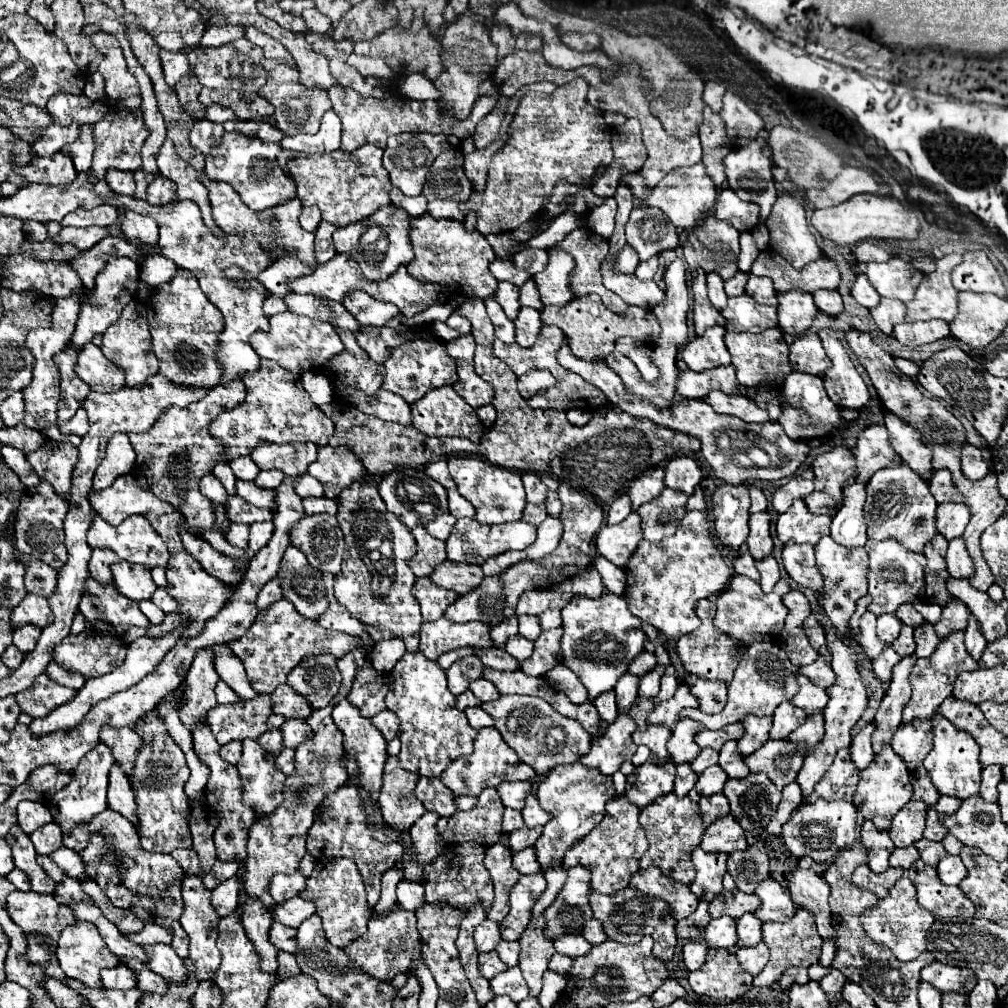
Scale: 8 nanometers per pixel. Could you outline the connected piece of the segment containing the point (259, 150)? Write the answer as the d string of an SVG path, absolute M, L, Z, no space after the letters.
M228 133L224 135L222 143L210 151L206 159L206 175L212 181L230 183L250 209L262 211L266 207L274 207L278 203L284 203L284 199L292 199L296 195L292 177L288 177L278 167L276 155L280 149L280 143L262 143L260 139L248 139L240 133Z

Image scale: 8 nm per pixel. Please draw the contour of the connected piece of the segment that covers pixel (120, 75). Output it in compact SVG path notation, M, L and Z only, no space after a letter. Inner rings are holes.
M108 33L92 35L94 47L104 55L98 65L98 73L106 81L106 99L112 107L138 111L140 109L140 91L136 79L126 71L126 61L118 41Z

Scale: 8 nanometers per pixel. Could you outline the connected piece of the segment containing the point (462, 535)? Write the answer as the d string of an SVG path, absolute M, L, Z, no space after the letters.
M458 519L454 531L446 539L446 553L448 553L450 561L482 565L488 557L510 551L510 549L524 549L534 539L536 539L536 527L526 523L526 521L500 523L500 525L482 525L476 519Z

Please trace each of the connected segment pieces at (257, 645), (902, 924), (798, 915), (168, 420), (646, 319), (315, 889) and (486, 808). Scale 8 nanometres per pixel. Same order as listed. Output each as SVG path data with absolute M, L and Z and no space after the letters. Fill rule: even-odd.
M280 599L272 603L268 609L260 611L254 625L248 629L248 633L242 639L230 643L228 647L232 647L234 655L244 663L248 681L254 687L254 691L272 693L278 685L286 681L286 675L302 659L310 655L322 655L322 653L330 653L336 659L340 659L342 655L354 651L360 645L362 645L360 637L324 629L314 619L306 619L304 615L300 615L288 599Z
M902 875L894 887L890 887L888 895L878 899L876 907L866 909L860 917L860 923L866 931L866 935L878 943L894 951L898 961L914 961L920 953L926 951L926 931L934 923L934 917L922 909L916 903L916 887L908 879L908 875Z
M798 909L794 913L794 917L784 921L784 923L764 923L762 925L762 941L770 949L770 959L768 959L766 967L754 977L756 987L766 985L766 987L772 987L772 989L780 989L778 979L782 977L782 973L788 967L810 967L810 965L818 963L820 949L822 949L822 939L816 931L814 917L806 909Z
M230 381L218 387L212 387L202 401L196 401L188 407L170 407L164 411L154 427L150 427L146 433L130 433L130 443L138 455L136 465L146 477L152 493L170 503L176 511L180 511L188 523L190 529L196 529L198 535L208 541L216 551L222 555L234 559L240 563L240 575L244 577L250 565L250 553L242 551L238 547L232 547L220 529L216 527L216 517L214 517L214 505L202 497L198 491L198 483L204 475L212 473L216 463L224 461L224 455L228 447L222 443L222 439L216 439L210 435L210 423L218 417L218 413L238 407L246 397L244 383L242 381Z
M598 295L576 297L562 307L548 305L542 309L540 317L542 317L542 323L560 327L564 335L568 337L568 347L572 349L572 353L584 361L606 359L606 355L614 351L614 341L624 335L634 337L634 339L646 339L648 343L658 339L658 321L654 319L652 311L642 311L640 307L632 307L632 315L622 317L622 315L608 311Z
M330 857L330 859L320 859L316 861L316 865L322 867L314 867L312 875L308 877L306 883L306 891L302 891L302 899L308 899L316 905L316 913L322 919L322 927L324 933L328 937L328 941L336 947L344 947L346 943L354 941L356 937L366 933L366 925L370 921L370 905L366 901L366 891L362 885L362 877L354 865L352 859L346 857ZM340 865L348 865L348 871L342 869Z
M486 787L480 795L478 795L478 803L476 807L472 807L470 811L466 813L454 813L452 817L440 817L438 821L438 831L446 837L448 843L456 843L456 841L476 841L478 837L482 837L482 841L478 843L484 843L484 845L494 845L496 841L500 841L500 831L498 827L502 825L502 813L504 813L504 805L498 797L498 791L494 787Z

